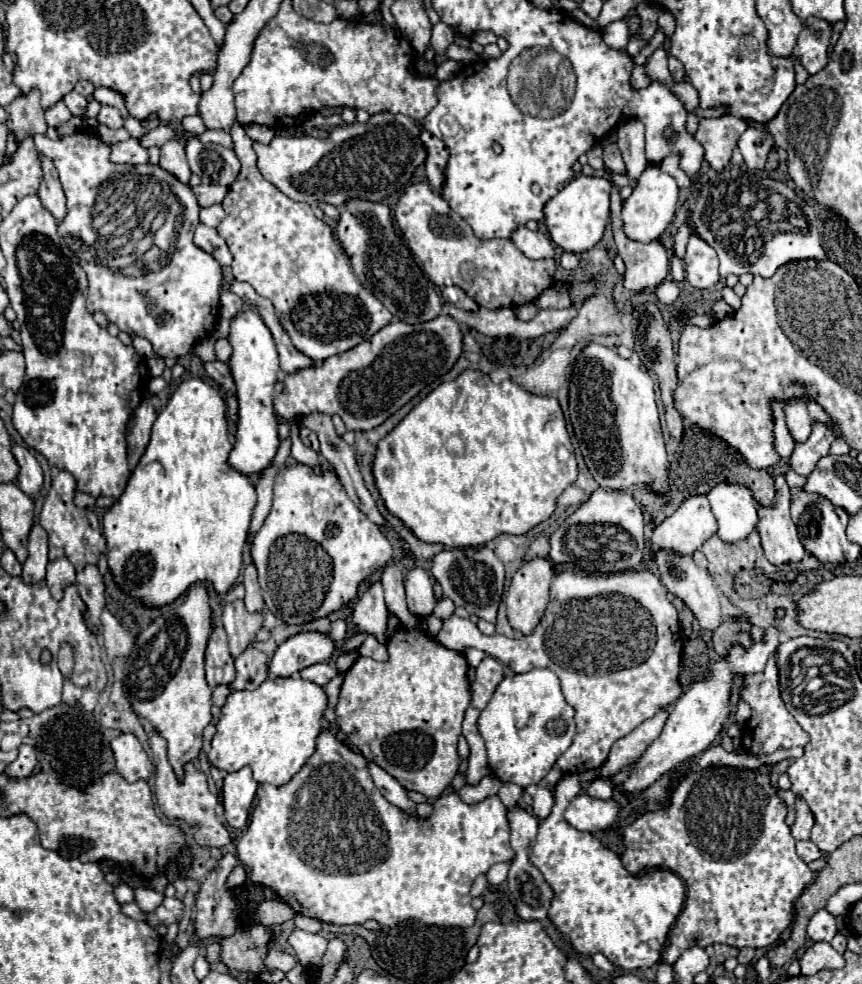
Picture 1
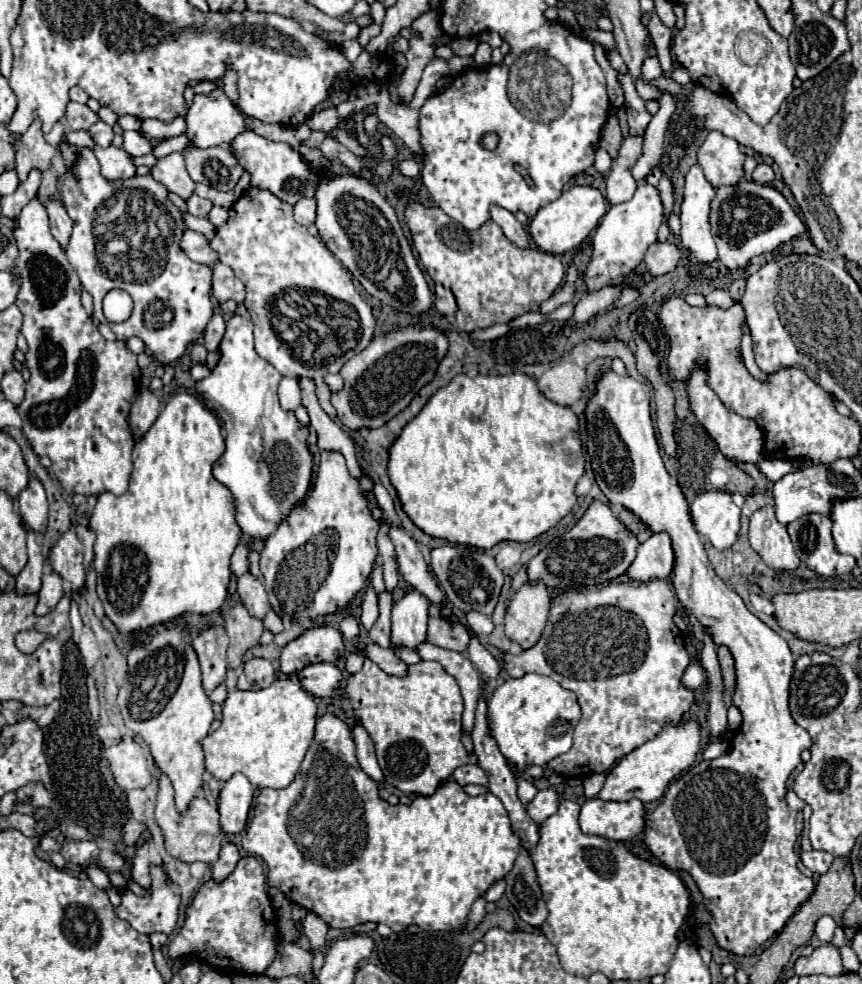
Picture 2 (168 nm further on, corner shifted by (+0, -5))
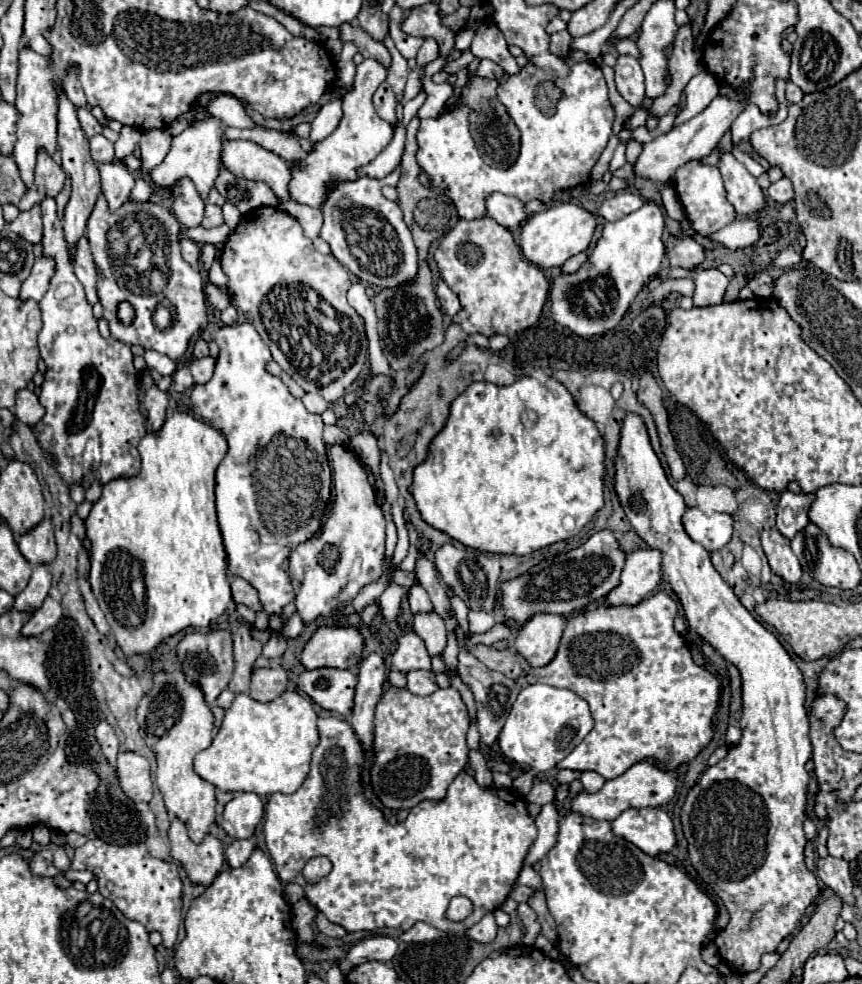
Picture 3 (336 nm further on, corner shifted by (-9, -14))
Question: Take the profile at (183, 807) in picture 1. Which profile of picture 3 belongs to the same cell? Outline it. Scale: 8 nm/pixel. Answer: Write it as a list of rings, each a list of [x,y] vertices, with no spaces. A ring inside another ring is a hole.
[[[173,818],[169,828],[171,856],[181,862],[193,884],[209,886],[223,868],[223,846],[215,836],[205,836],[201,844],[191,842],[181,820]]]

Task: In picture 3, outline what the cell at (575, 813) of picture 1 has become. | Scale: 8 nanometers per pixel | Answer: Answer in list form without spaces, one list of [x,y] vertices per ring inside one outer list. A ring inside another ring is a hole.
[[[631,808],[611,822],[613,832],[649,856],[669,852],[675,844],[675,828],[663,808]]]

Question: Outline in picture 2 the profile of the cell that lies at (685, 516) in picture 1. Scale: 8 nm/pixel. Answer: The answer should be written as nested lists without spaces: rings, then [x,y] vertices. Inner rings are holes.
[[[654,533],[638,547],[638,555],[628,569],[628,577],[634,581],[670,579],[674,561],[676,559],[668,533]]]

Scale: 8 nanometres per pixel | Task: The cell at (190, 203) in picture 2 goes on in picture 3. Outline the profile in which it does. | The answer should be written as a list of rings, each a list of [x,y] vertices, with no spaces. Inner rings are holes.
[[[205,204],[205,218],[203,218],[203,228],[215,228],[223,224],[223,214],[221,208],[215,204]]]

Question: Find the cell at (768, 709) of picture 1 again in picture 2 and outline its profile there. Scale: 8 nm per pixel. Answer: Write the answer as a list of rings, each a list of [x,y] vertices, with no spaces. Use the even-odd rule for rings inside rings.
[[[612,369],[602,371],[596,379],[594,395],[586,403],[584,417],[588,431],[586,451],[592,455],[590,463],[598,487],[612,505],[620,503],[622,507],[636,513],[640,521],[646,523],[654,533],[666,531],[672,537],[672,547],[676,553],[674,589],[680,603],[712,633],[716,645],[726,645],[730,649],[736,661],[734,705],[742,713],[742,723],[732,739],[730,751],[718,759],[698,763],[680,779],[676,779],[662,803],[646,817],[642,835],[644,845],[662,865],[692,875],[704,897],[704,907],[712,915],[708,929],[716,937],[718,945],[734,955],[752,955],[758,947],[782,931],[786,921],[814,891],[814,881],[798,871],[800,855],[794,849],[798,839],[794,827],[796,811],[790,809],[784,799],[786,779],[800,763],[800,753],[812,745],[812,739],[800,725],[794,723],[788,709],[794,655],[788,643],[756,615],[752,615],[742,597],[714,573],[704,551],[704,543],[692,525],[688,501],[684,499],[680,487],[672,483],[672,477],[660,457],[654,423],[650,417],[650,387],[632,379],[630,375],[618,375]]]

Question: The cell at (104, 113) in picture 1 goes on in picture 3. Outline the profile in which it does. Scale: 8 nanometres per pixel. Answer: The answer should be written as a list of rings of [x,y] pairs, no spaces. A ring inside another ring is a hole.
[[[97,134],[93,138],[89,138],[89,150],[91,150],[91,158],[93,162],[101,164],[101,162],[113,162],[115,154],[113,154],[113,142],[109,142],[105,136]]]

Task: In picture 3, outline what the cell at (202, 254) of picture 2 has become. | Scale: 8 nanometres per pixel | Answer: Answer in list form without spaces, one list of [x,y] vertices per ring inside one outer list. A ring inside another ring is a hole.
[[[181,238],[179,240],[179,246],[181,246],[181,256],[185,262],[189,262],[191,266],[197,266],[199,264],[199,244],[195,244],[193,240],[189,238]]]

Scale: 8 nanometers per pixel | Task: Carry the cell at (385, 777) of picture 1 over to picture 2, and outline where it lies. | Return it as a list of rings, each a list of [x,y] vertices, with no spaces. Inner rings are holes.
[[[356,723],[354,731],[354,743],[356,743],[356,753],[358,753],[358,763],[360,767],[364,769],[364,773],[368,777],[372,777],[380,789],[384,789],[384,775],[378,767],[378,761],[376,761],[376,755],[374,755],[374,745],[372,745],[372,739],[368,737],[368,733],[364,731],[364,727],[360,723]]]

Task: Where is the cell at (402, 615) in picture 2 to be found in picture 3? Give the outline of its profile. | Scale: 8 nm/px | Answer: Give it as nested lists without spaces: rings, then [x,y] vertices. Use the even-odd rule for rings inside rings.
[[[407,630],[407,634],[397,642],[397,648],[391,656],[387,686],[405,688],[407,672],[411,670],[431,670],[431,658],[427,654],[425,642],[413,630]]]

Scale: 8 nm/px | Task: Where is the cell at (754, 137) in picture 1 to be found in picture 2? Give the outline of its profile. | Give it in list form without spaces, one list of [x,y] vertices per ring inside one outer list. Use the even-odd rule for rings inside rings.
[[[758,165],[758,167],[754,169],[754,173],[752,173],[752,179],[754,179],[756,183],[770,183],[770,181],[774,179],[774,171],[772,171],[772,167]]]

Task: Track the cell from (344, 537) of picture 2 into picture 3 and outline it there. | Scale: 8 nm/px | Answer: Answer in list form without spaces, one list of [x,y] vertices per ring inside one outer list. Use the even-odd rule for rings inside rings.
[[[331,446],[327,454],[335,502],[317,536],[293,550],[289,558],[289,570],[297,592],[295,606],[305,622],[333,614],[341,602],[357,596],[363,586],[377,582],[383,572],[385,520],[377,492],[369,484],[367,472],[351,448]]]

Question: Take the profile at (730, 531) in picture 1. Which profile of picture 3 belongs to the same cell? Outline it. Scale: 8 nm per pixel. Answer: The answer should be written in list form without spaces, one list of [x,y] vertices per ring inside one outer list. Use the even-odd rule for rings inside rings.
[[[687,508],[683,514],[683,528],[693,542],[699,542],[709,552],[715,552],[729,544],[733,534],[733,518],[729,514],[707,516],[699,508]]]

